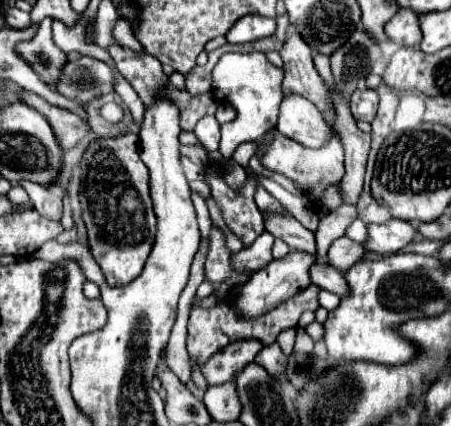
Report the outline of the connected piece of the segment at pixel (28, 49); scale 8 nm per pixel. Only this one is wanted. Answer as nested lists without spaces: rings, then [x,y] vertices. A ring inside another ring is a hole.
[[[52,17],[44,19],[34,41],[16,45],[16,51],[32,65],[32,69],[40,75],[44,83],[50,83],[52,79],[56,79],[60,75],[60,67],[66,63],[66,53],[62,53],[50,41],[52,23],[54,23]]]

